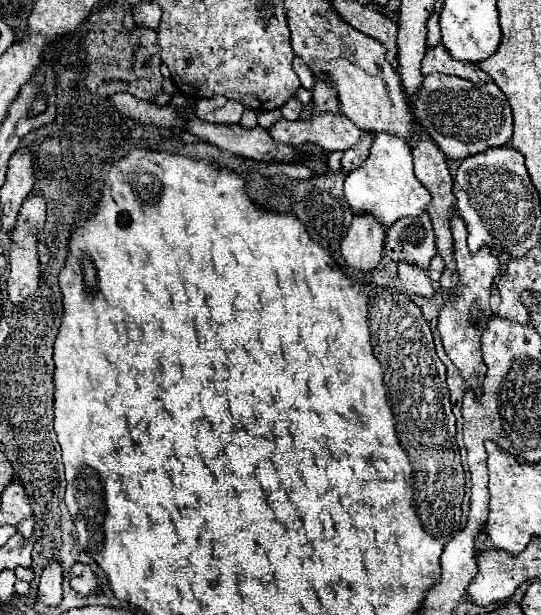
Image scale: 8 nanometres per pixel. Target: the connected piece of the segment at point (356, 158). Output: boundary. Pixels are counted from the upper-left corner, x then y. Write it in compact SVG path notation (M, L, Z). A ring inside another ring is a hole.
M363 133L363 139L361 139L355 147L351 147L351 149L345 151L345 155L343 155L343 159L341 159L341 165L343 165L343 169L345 169L347 173L353 171L353 169L357 169L357 167L363 163L363 159L367 159L369 147L371 147L373 139L375 139L375 135Z

